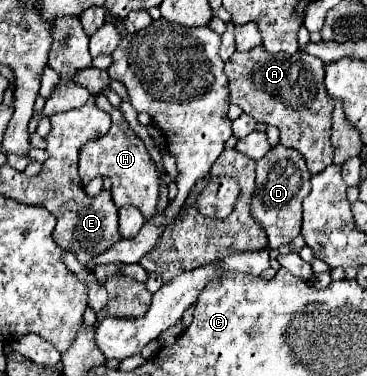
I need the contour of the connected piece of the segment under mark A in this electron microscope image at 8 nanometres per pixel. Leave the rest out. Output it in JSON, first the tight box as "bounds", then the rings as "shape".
{"bounds":[225,46,333,174],"shape":[[[263,46],[247,50],[247,52],[235,52],[231,60],[225,62],[225,74],[229,78],[229,98],[231,104],[237,104],[245,114],[253,116],[261,114],[263,108],[261,98],[289,98],[293,102],[293,108],[275,108],[275,100],[265,100],[265,104],[271,102],[271,112],[265,112],[265,124],[273,124],[279,128],[279,142],[287,148],[295,148],[303,154],[307,168],[311,174],[323,172],[329,164],[333,164],[333,146],[331,146],[331,110],[333,110],[333,98],[327,94],[323,86],[325,76],[325,64],[309,54],[303,54],[301,50],[295,54],[267,54]]]}

